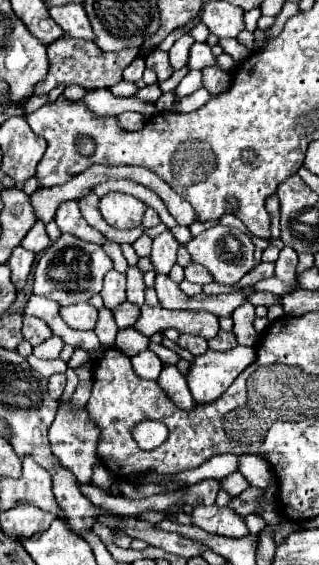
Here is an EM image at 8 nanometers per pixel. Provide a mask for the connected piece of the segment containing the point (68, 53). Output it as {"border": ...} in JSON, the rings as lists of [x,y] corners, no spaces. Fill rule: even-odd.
{"border":[[[63,36],[63,38],[59,38],[47,46],[49,70],[47,70],[47,76],[35,86],[35,94],[43,96],[43,94],[49,94],[57,86],[71,86],[71,84],[77,84],[85,90],[111,88],[123,80],[123,70],[137,56],[139,56],[139,48],[125,48],[121,52],[103,52],[91,40],[75,40],[71,36]]]}

